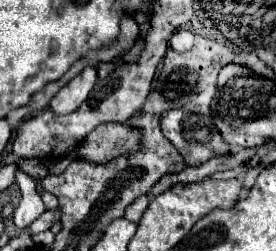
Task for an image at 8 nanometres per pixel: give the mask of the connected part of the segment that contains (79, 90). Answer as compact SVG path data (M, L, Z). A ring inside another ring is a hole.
M94 66L84 68L84 72L80 72L80 76L76 76L64 88L60 88L60 92L50 100L52 112L54 114L74 112L88 98L90 90L94 88L94 82L96 82L96 68Z

